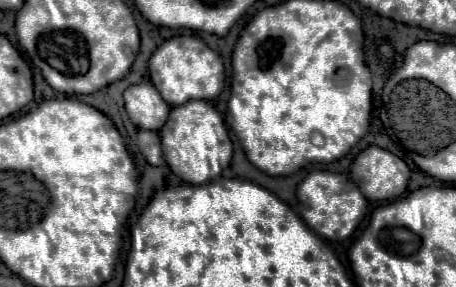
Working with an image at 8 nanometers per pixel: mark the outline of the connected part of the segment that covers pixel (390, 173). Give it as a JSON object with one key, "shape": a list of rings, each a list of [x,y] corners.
{"shape":[[[369,146],[351,164],[351,178],[369,200],[393,200],[407,190],[409,166],[395,154]]]}

